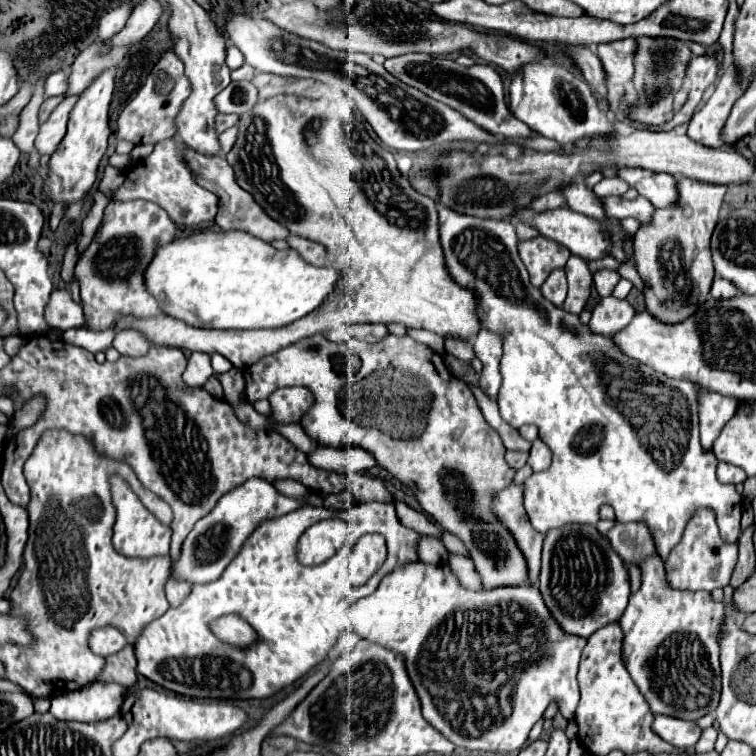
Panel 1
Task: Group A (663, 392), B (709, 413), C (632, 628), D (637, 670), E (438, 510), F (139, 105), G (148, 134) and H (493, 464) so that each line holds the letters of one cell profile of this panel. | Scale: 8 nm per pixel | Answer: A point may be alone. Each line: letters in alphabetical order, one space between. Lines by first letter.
A
B
C D
E H
F G

